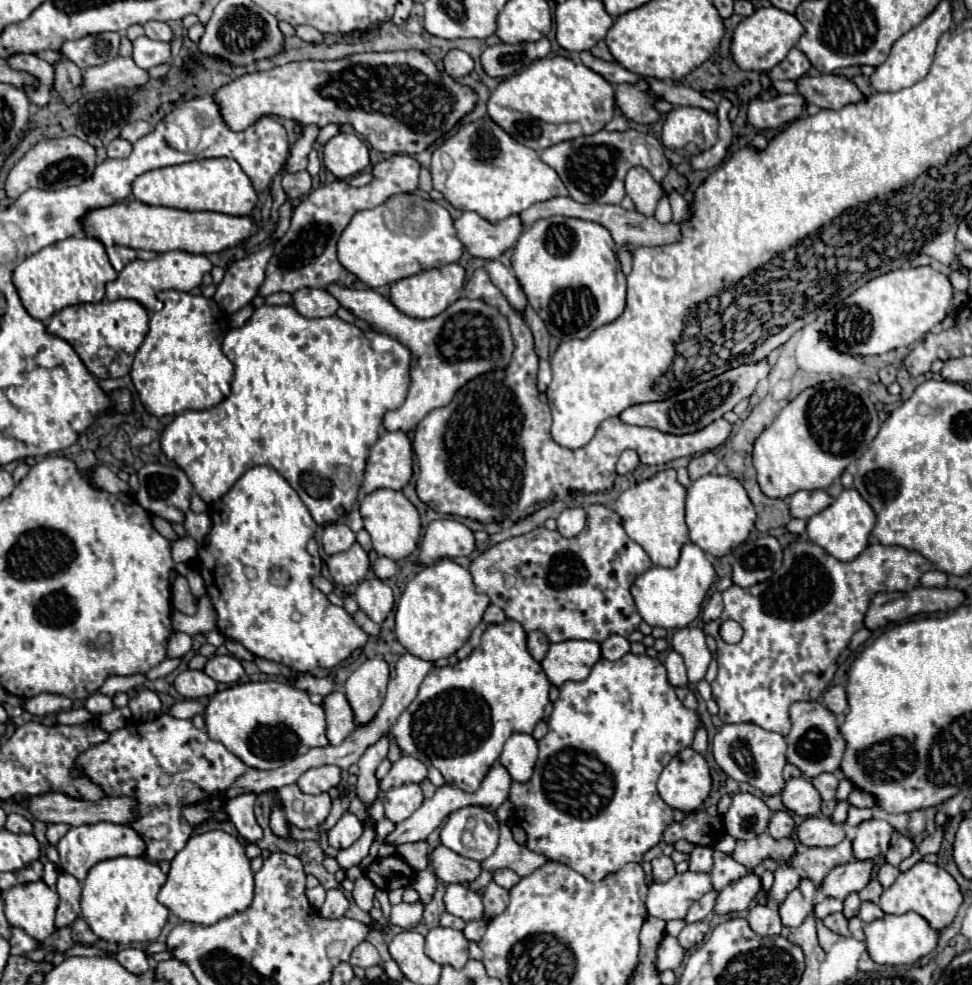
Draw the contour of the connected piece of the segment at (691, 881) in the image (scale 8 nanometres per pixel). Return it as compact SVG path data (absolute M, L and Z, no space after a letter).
M686 871L674 875L666 883L652 883L648 887L646 897L648 915L658 917L662 921L684 919L690 905L708 891L712 891L712 881L708 873Z

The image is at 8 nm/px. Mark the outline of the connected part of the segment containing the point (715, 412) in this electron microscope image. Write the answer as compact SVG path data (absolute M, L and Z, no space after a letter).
M766 359L758 361L758 363L746 363L746 365L738 365L734 369L728 369L716 377L712 377L710 381L698 383L670 399L664 401L652 401L652 403L642 403L642 405L632 405L628 409L624 409L618 417L622 423L626 425L638 425L638 427L654 427L658 431L664 433L674 433L674 435L684 435L684 433L694 433L698 429L704 429L706 425L710 425L712 421L720 419L726 411L732 411L732 407L736 403L740 403L742 399L750 397L756 389L756 383L762 377L768 377L770 373L770 365Z

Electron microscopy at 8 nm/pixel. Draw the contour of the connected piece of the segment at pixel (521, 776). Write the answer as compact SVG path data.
M512 733L500 755L500 763L506 765L512 781L528 781L538 759L536 739L528 733Z

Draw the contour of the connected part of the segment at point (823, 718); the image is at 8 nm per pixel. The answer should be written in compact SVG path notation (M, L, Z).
M794 703L790 707L792 729L786 737L788 741L788 761L794 763L806 777L816 777L820 773L834 773L840 767L842 755L846 751L846 741L840 735L838 717L828 711L822 703Z

